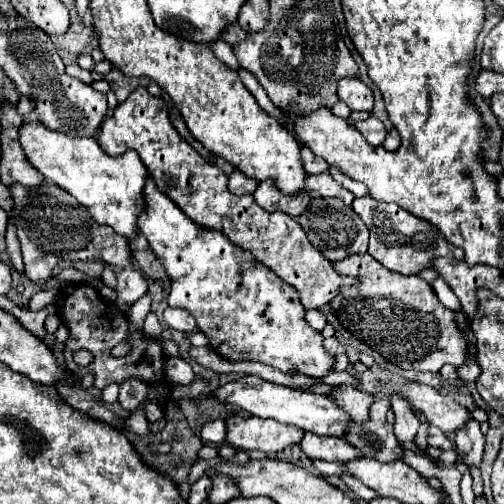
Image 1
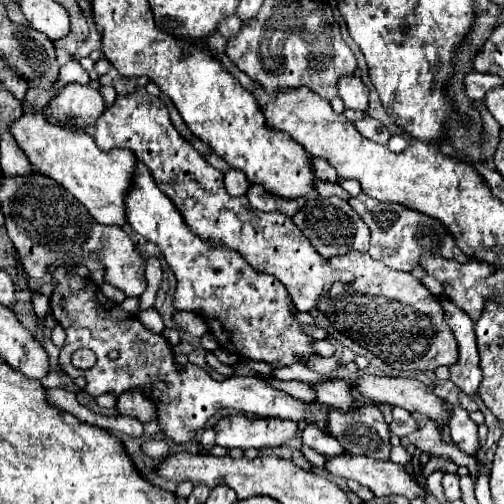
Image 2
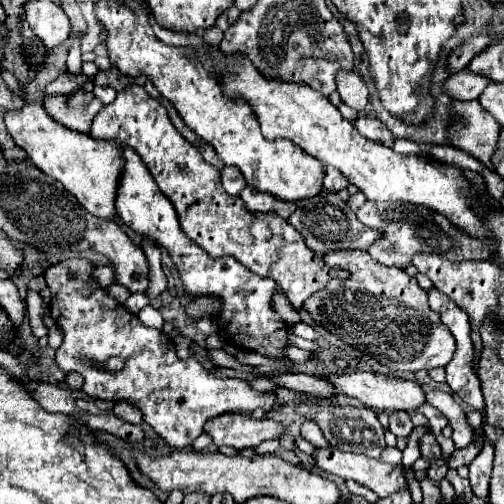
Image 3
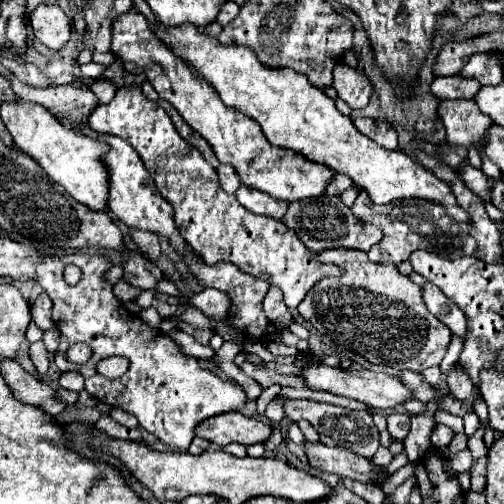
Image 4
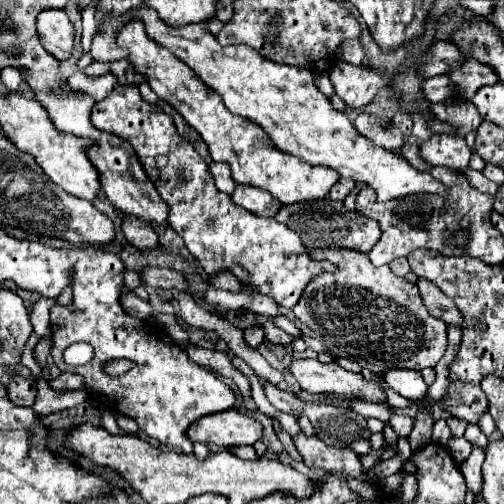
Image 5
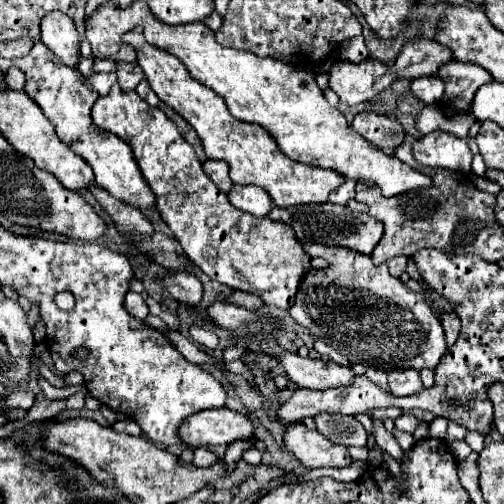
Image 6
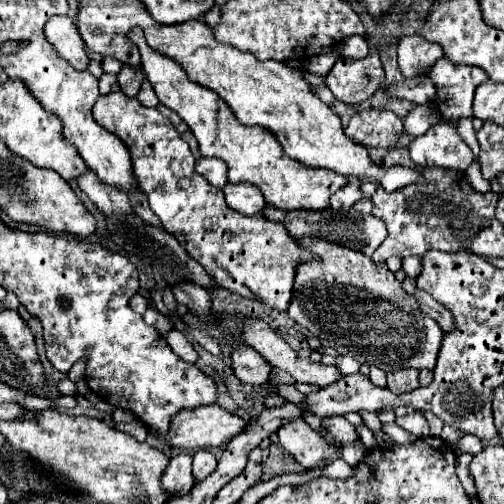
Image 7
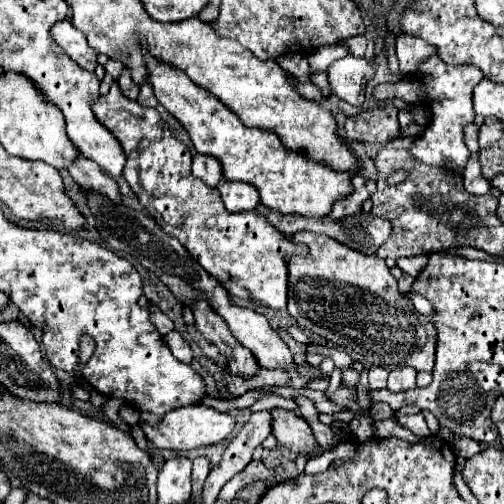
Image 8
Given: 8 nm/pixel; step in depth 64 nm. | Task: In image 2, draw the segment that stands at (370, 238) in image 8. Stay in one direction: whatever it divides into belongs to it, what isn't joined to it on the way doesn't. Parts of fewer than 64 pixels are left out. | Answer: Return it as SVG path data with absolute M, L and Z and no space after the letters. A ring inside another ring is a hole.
M316 180L314 188L322 198L320 196L308 198L306 206L292 218L294 224L304 232L304 236L312 242L312 246L326 260L330 260L332 256L342 256L342 254L352 252L352 250L366 252L368 242L370 242L370 232L368 232L368 226L362 222L362 218L350 208L350 204L348 204L350 194L344 188L340 188L338 184L328 184L328 182L322 182L322 180ZM328 196L332 196L332 198L328 198ZM334 196L338 196L338 198L334 198Z

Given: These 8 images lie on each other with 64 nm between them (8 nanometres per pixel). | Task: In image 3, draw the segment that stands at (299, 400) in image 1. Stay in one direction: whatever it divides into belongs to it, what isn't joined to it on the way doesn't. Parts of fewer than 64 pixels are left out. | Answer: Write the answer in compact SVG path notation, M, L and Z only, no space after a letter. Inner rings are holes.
M72 258L72 260L58 262L46 270L46 284L52 292L50 314L64 332L64 342L56 350L56 364L66 374L78 372L84 376L82 392L86 392L92 398L104 398L104 400L114 400L114 402L130 400L144 412L144 422L150 424L164 438L164 442L174 448L190 446L202 434L204 424L212 420L214 416L220 416L224 412L254 412L256 408L270 412L274 408L276 392L260 392L252 388L248 380L240 380L240 378L216 378L210 370L200 368L200 364L196 364L194 358L180 360L174 352L174 344L164 332L142 326L136 314L128 312L122 304L110 298L104 288L96 284L96 280L92 278L92 268L94 264L90 260ZM110 356L124 358L124 368L120 372L108 372L104 368L96 368L88 364L90 360L102 364Z

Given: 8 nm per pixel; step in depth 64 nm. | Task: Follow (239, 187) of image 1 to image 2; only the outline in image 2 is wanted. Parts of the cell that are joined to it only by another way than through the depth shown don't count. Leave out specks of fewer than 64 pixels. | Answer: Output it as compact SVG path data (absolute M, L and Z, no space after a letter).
M228 170L224 174L224 184L226 184L226 190L230 196L244 196L244 192L248 192L248 188L250 188L248 178L240 170Z

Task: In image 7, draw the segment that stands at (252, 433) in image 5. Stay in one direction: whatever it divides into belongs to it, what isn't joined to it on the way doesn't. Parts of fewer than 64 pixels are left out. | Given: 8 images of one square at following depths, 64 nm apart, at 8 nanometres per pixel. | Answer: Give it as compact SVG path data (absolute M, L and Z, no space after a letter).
M210 404L208 408L204 406L176 414L172 418L166 444L184 450L220 446L240 436L244 428L246 420L224 410L218 404Z

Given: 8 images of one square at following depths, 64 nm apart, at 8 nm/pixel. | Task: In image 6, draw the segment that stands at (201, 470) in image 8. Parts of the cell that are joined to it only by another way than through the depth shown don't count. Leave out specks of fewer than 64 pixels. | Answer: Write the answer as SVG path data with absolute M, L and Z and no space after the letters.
M196 448L192 462L194 462L196 466L200 466L200 468L206 468L206 466L210 466L210 464L216 462L216 454L210 452L208 448Z

